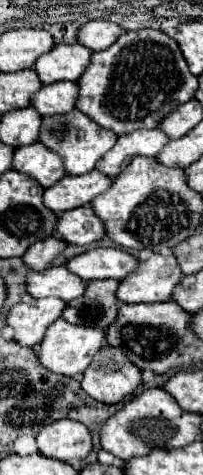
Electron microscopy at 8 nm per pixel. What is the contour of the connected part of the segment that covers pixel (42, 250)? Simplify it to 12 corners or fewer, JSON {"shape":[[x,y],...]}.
{"shape":[[47,237],[27,249],[23,261],[43,271],[65,251],[61,237]]}

